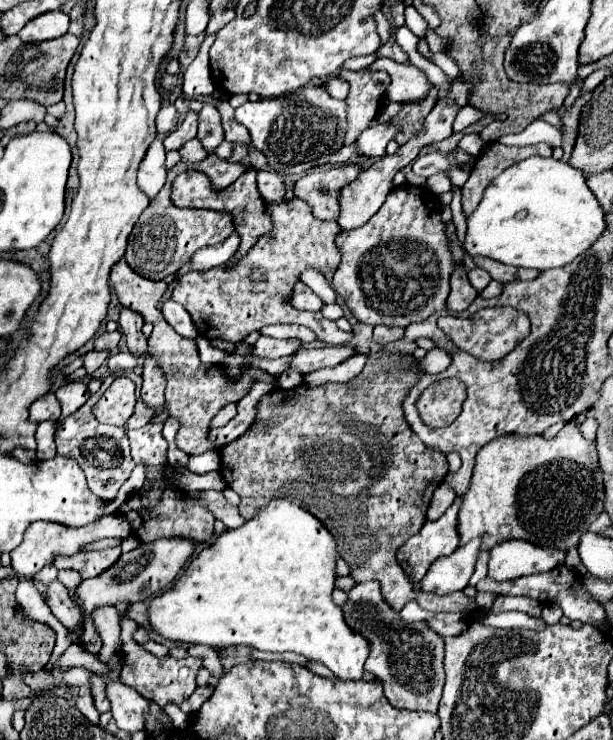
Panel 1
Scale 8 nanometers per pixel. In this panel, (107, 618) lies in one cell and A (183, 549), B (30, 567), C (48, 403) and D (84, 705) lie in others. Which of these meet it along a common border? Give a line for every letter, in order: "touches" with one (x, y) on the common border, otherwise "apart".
A: touches (101, 607)
B: apart
C: apart
D: apart

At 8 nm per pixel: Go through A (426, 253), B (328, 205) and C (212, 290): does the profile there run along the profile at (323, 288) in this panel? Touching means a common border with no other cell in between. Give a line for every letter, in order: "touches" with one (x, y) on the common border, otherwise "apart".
A: touches (335, 291)
B: apart
C: touches (311, 269)

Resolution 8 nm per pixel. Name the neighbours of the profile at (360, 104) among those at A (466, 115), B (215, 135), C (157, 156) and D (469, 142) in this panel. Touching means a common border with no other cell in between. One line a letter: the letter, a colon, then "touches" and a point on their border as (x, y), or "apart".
A: apart
B: apart
C: apart
D: apart

